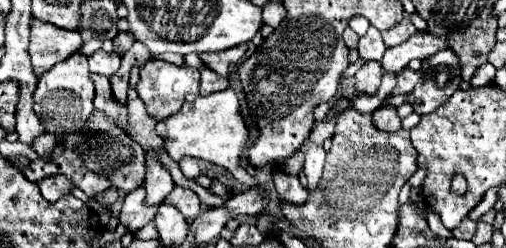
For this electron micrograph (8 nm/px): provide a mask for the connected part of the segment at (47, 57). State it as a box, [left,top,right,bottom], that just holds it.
[30,19,80,77]

